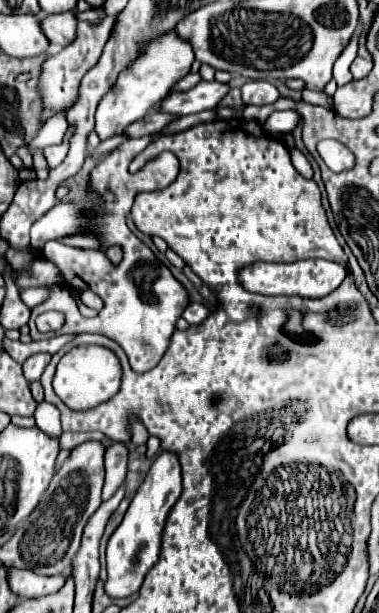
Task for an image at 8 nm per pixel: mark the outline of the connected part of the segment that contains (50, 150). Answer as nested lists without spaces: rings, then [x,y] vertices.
[[[71,129],[67,131],[65,139],[61,145],[53,145],[53,147],[47,147],[45,149],[45,159],[47,159],[47,165],[49,169],[53,169],[55,165],[59,165],[59,161],[63,161],[63,155],[67,155],[67,137],[71,135]]]

